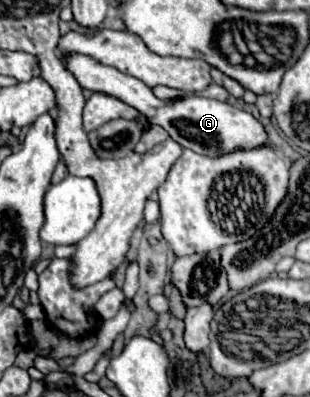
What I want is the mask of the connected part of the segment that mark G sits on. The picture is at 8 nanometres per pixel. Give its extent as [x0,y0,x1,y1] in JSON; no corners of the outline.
[62,54,274,156]

